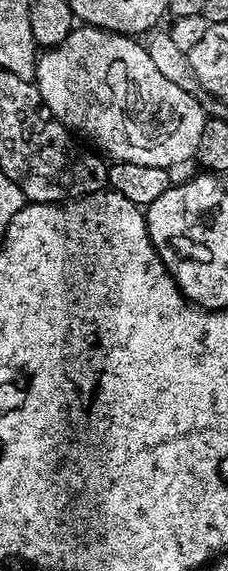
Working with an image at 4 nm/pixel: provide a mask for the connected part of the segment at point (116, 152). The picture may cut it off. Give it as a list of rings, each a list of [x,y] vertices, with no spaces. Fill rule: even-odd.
[[[91,27],[73,28],[62,44],[53,45],[39,54],[34,84],[46,107],[50,107],[63,125],[77,134],[85,133],[93,137],[97,145],[95,148],[107,154],[113,162],[146,163],[146,167],[162,167],[166,170],[183,161],[191,162],[196,156],[206,120],[199,96],[188,94],[177,83],[166,79],[155,67],[143,44],[128,45],[128,41],[129,38],[123,33],[109,33],[106,29]]]

